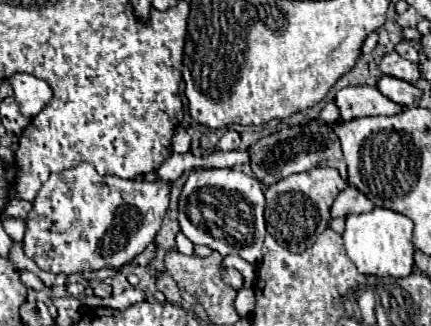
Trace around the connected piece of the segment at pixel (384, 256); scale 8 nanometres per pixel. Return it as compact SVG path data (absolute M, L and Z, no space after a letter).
M374 208L372 212L348 216L344 230L344 248L352 264L360 274L394 276L404 278L414 268L414 244L412 244L412 220L404 214Z

